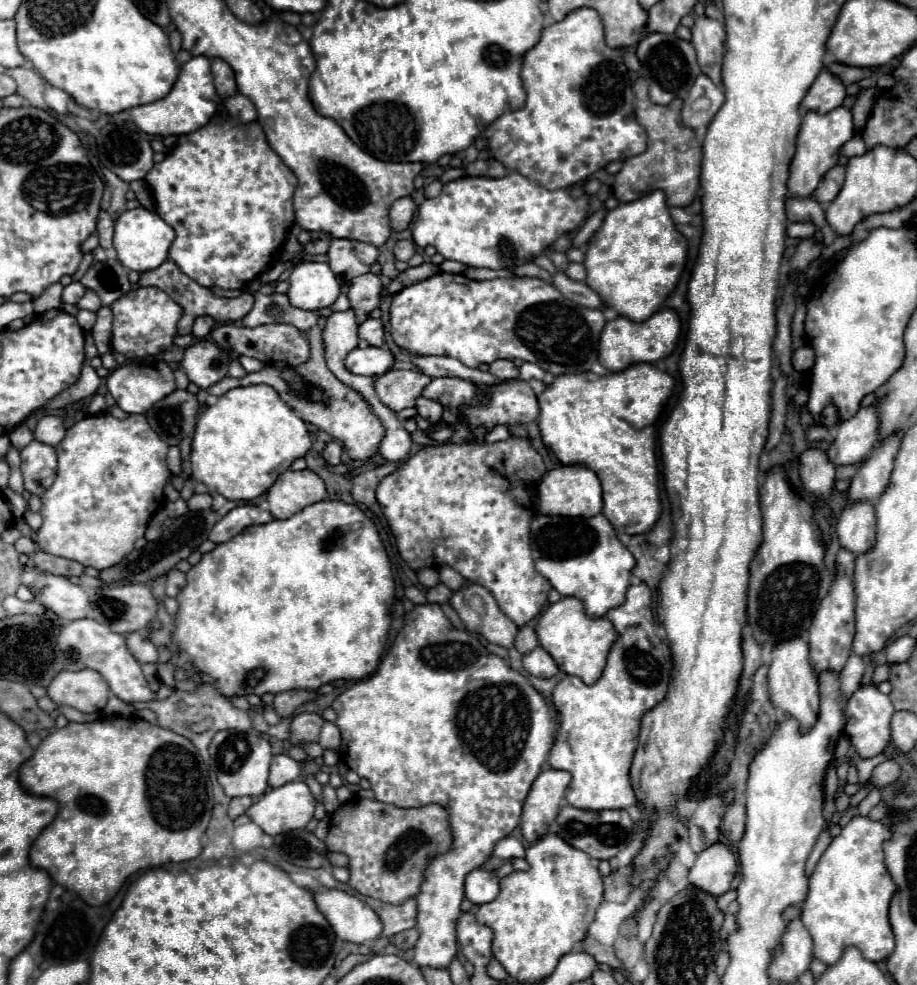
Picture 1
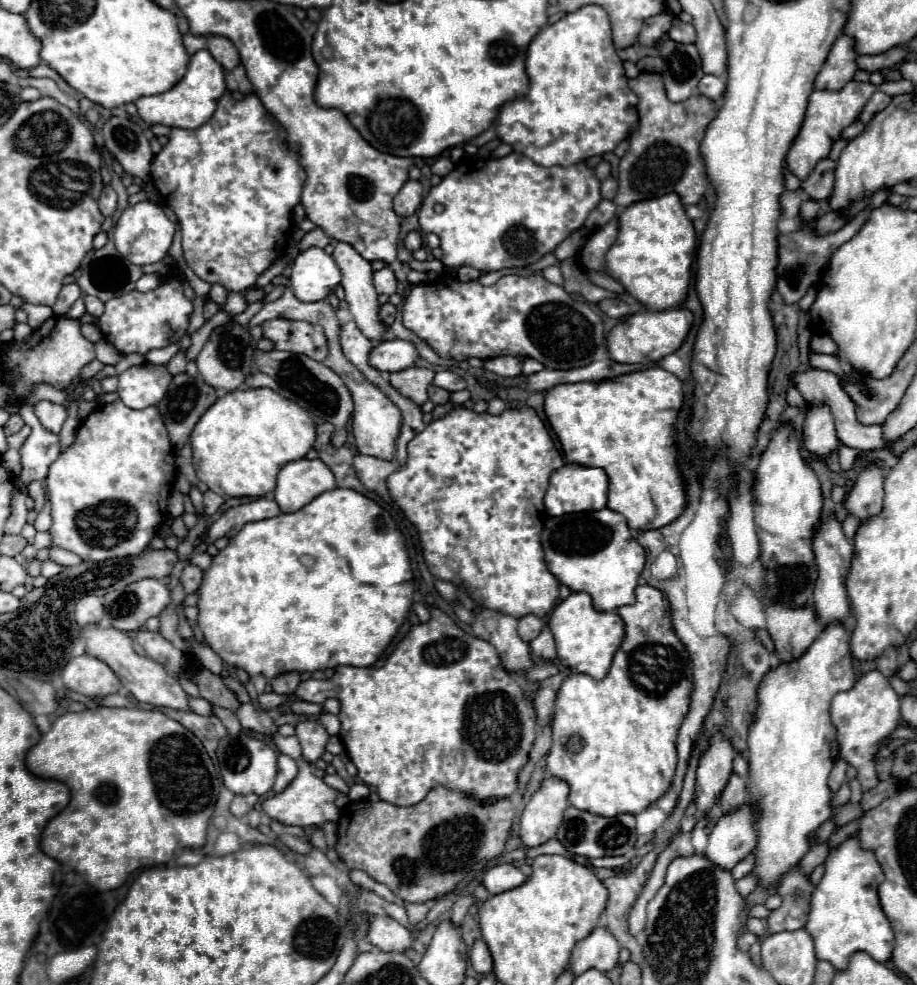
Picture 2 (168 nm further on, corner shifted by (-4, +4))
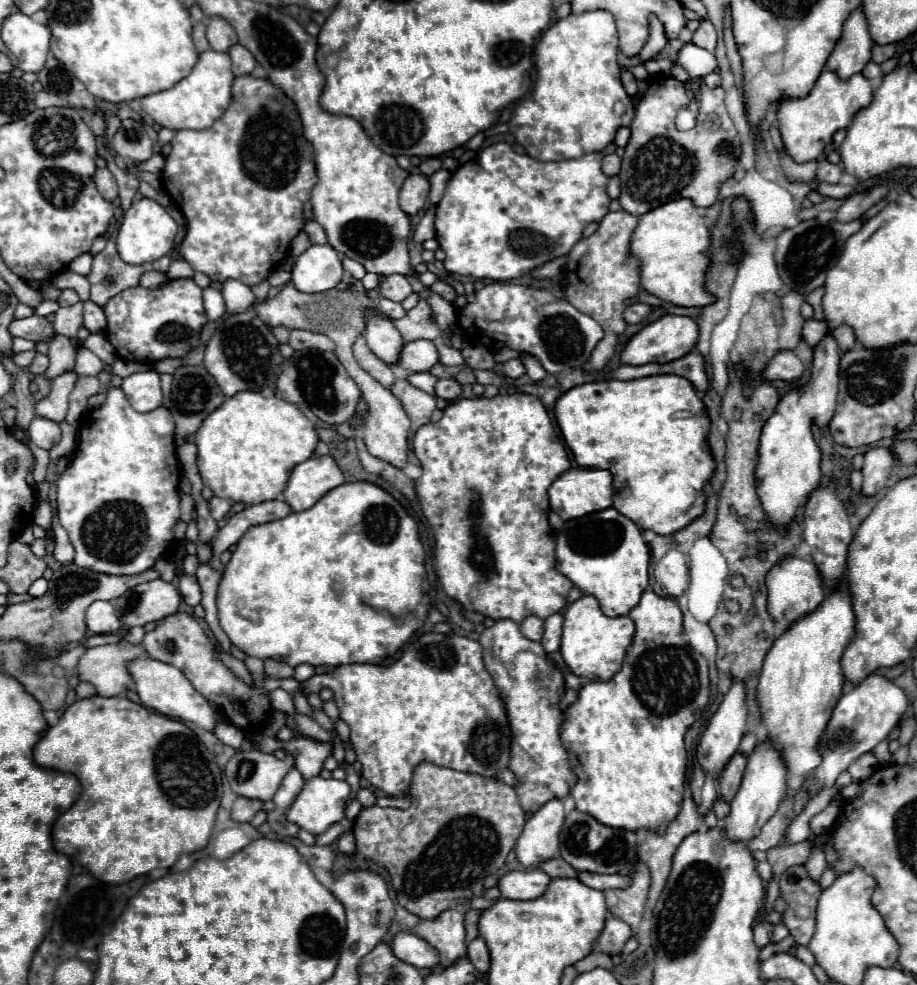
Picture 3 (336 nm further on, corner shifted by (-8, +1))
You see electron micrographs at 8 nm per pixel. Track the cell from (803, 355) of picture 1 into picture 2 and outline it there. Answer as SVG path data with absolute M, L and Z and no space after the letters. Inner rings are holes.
M813 336L809 348L811 348L813 352L819 352L819 354L835 354L835 352L837 352L835 342L833 342L829 336Z

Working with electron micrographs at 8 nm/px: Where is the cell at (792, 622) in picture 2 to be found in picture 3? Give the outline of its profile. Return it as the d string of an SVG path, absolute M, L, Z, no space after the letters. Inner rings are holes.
M783 557L775 567L767 571L767 609L771 617L779 623L791 623L791 619L799 619L799 615L807 615L807 611L815 611L819 603L825 599L823 577L813 561L801 557Z

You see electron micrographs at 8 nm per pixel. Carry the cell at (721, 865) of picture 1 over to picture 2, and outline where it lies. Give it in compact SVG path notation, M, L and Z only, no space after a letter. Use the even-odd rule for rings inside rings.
M743 806L731 816L723 816L709 834L709 844L703 852L721 870L731 870L737 862L747 858L757 844L757 832L753 828L751 806Z

